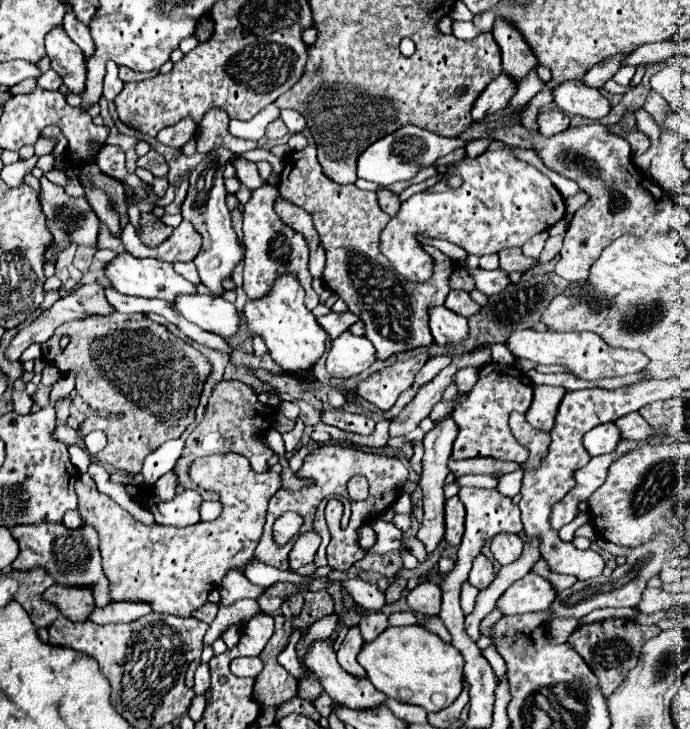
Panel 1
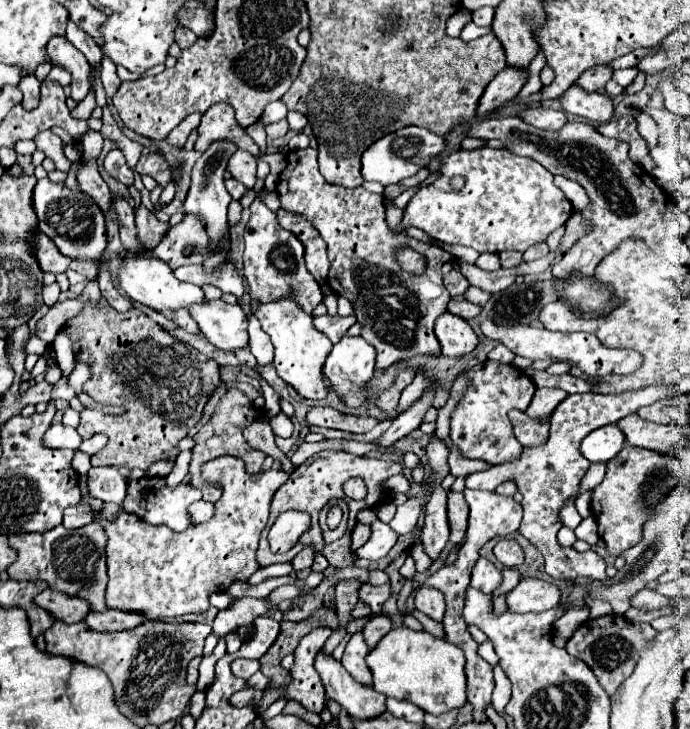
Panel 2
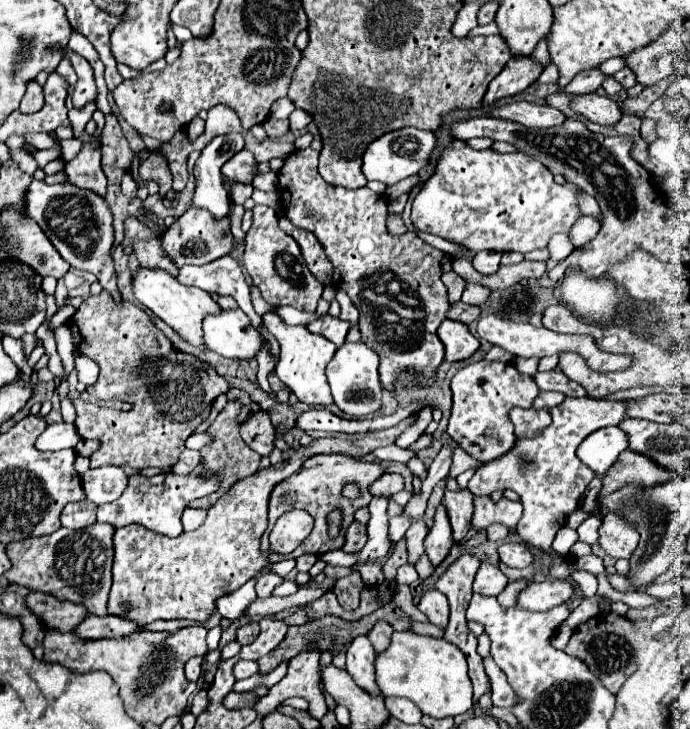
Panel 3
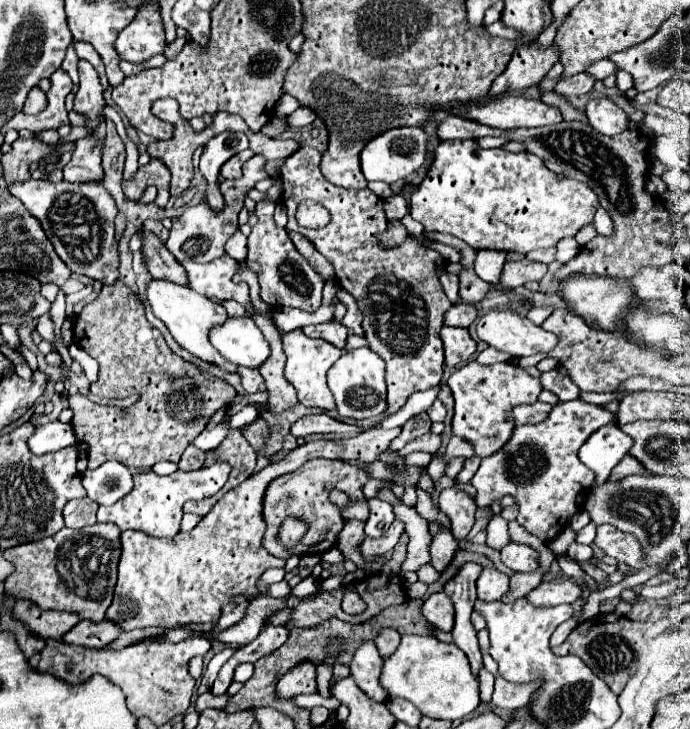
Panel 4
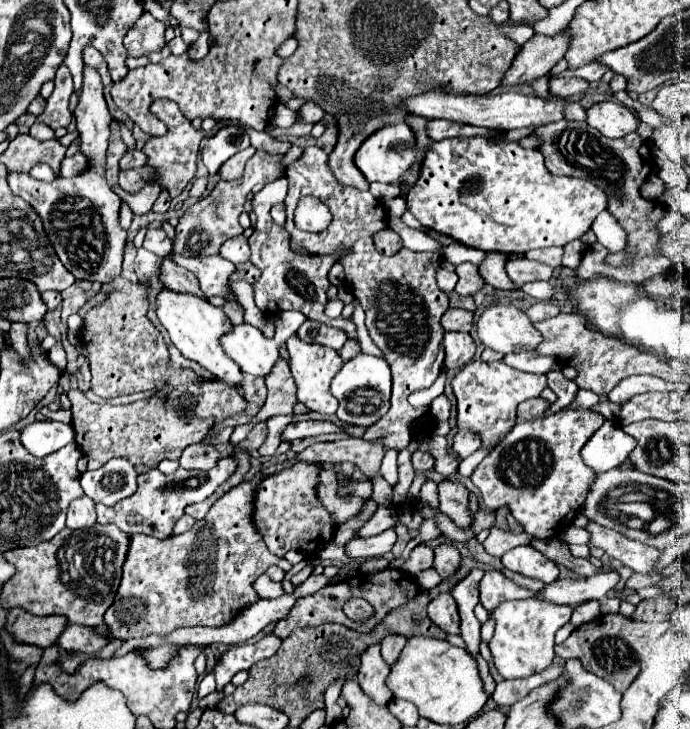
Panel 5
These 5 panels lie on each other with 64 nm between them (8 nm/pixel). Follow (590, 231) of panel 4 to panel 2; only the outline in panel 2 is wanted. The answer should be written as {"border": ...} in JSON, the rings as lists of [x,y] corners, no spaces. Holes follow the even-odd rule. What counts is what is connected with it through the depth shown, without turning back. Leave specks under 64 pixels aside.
{"border":[[[574,212],[566,223],[565,233],[562,236],[560,248],[569,249],[580,236],[584,236],[590,228],[589,223],[581,216],[579,212]]]}

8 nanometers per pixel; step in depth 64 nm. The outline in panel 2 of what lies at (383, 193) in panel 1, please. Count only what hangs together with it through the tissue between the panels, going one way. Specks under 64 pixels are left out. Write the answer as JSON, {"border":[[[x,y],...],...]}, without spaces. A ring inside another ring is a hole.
{"border":[[[390,200],[388,206],[386,206],[386,222],[388,222],[388,226],[390,226],[390,228],[398,228],[400,216],[402,216],[402,210]]]}

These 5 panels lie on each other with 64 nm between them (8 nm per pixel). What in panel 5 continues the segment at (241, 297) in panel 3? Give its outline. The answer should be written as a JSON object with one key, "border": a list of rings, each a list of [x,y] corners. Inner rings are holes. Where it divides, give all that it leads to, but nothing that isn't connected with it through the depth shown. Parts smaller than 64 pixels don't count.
{"border":[[[172,254],[172,258],[190,270],[192,274],[198,276],[200,290],[206,298],[212,296],[222,296],[224,300],[236,300],[236,294],[230,288],[230,274],[234,272],[234,264],[222,256],[212,256],[212,258],[184,258]]]}

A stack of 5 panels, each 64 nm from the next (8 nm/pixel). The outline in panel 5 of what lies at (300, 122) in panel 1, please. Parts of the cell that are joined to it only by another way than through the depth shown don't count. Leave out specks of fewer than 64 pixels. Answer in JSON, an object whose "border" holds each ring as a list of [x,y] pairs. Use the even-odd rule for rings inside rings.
{"border":[[[306,102],[306,104],[302,104],[302,108],[296,112],[296,116],[298,116],[298,120],[304,122],[304,124],[316,124],[316,122],[324,116],[324,110],[322,110],[320,106],[312,104],[312,102]]]}

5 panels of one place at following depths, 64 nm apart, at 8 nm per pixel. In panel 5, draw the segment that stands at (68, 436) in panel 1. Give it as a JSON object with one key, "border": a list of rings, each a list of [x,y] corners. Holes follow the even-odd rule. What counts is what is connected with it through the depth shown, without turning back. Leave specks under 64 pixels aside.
{"border":[[[42,420],[22,428],[22,444],[32,456],[52,454],[70,442],[74,442],[74,432],[70,424]]]}

